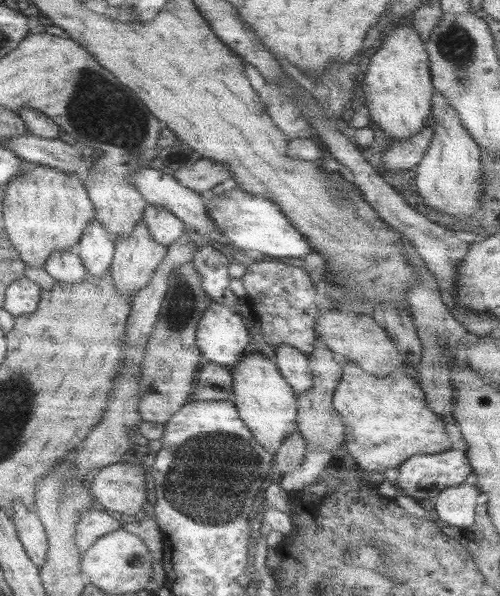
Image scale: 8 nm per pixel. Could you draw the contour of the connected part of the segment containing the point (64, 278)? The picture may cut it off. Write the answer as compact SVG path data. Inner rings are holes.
M53 251L45 261L43 271L55 281L65 285L81 283L85 277L85 265L73 251Z

